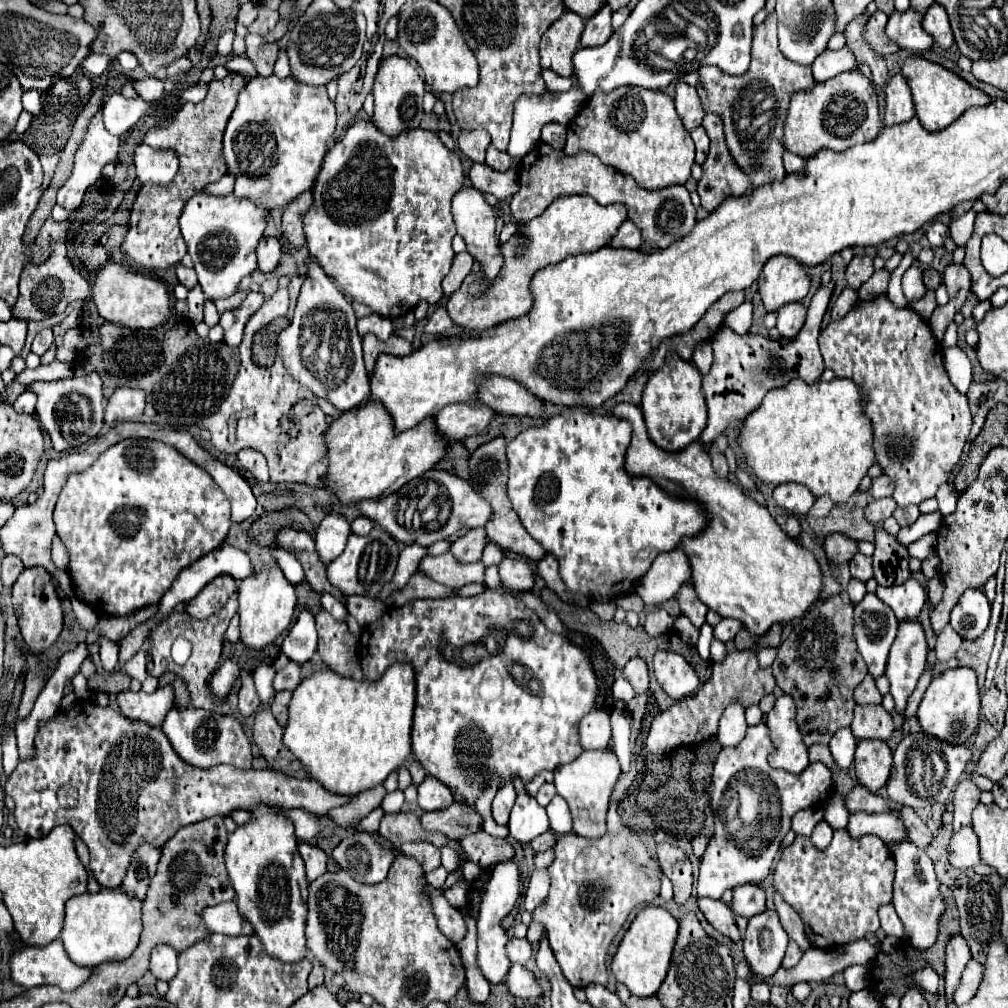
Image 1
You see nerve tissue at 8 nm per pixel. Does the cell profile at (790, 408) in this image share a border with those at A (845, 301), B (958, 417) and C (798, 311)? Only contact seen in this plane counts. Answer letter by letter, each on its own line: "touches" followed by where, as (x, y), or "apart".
A: apart
B: touches (864, 410)
C: apart

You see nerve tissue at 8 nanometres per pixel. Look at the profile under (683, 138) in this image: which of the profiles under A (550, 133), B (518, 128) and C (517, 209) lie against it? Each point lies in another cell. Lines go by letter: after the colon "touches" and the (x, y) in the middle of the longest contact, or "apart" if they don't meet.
A: touches (566, 138)
B: touches (578, 113)
C: touches (620, 171)

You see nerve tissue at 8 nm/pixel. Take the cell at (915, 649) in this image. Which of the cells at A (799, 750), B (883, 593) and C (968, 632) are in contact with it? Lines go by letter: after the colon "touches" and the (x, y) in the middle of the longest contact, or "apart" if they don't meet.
A: apart
B: touches (908, 620)
C: apart

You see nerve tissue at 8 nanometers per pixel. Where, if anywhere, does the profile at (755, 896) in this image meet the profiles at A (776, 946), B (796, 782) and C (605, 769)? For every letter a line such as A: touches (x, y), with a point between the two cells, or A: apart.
A: touches (757, 913)
B: touches (746, 883)
C: apart

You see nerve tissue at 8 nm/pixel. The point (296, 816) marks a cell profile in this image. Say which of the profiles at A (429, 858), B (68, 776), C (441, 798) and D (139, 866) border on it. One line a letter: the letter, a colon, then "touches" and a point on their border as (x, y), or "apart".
A: apart
B: touches (303, 809)
C: apart
D: apart

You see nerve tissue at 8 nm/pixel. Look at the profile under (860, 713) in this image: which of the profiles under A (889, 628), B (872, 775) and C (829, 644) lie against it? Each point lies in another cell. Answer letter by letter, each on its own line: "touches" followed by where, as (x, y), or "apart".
A: apart
B: touches (872, 738)
C: touches (853, 715)

